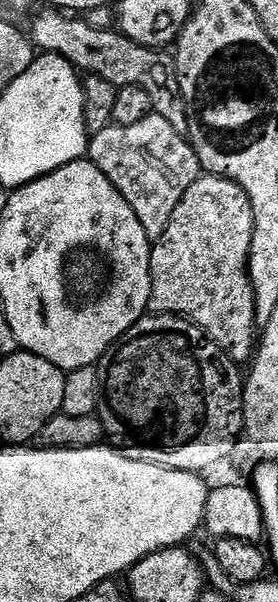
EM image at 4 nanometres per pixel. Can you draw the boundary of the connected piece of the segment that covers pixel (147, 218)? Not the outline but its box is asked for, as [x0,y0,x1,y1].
[89,112,201,239]

